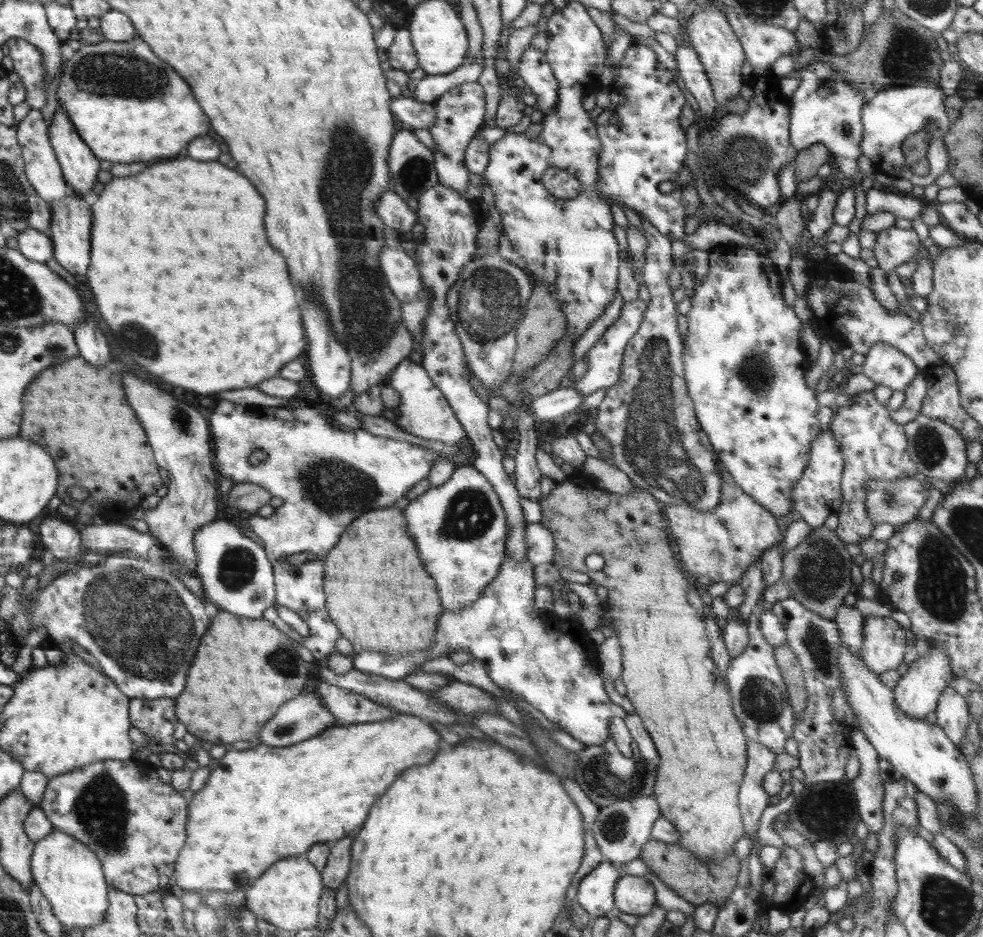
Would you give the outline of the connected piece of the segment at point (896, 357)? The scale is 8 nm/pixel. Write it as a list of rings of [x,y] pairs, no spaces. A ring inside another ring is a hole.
[[[886,343],[875,344],[865,357],[858,370],[876,386],[886,386],[892,392],[904,392],[918,374],[929,373],[929,370],[918,369],[906,354]]]

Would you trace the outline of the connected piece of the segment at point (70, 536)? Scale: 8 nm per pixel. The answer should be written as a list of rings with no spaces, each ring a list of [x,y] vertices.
[[[48,518],[40,526],[41,541],[58,560],[75,557],[80,552],[80,531],[70,522],[60,522],[60,518]]]

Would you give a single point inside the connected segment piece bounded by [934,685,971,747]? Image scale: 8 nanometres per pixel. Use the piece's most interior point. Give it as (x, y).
(952, 715)

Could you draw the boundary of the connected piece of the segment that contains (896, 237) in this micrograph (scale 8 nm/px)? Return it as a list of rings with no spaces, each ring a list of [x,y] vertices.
[[[890,227],[876,233],[876,242],[872,248],[878,266],[885,271],[894,270],[904,262],[918,262],[921,241],[914,229]]]

